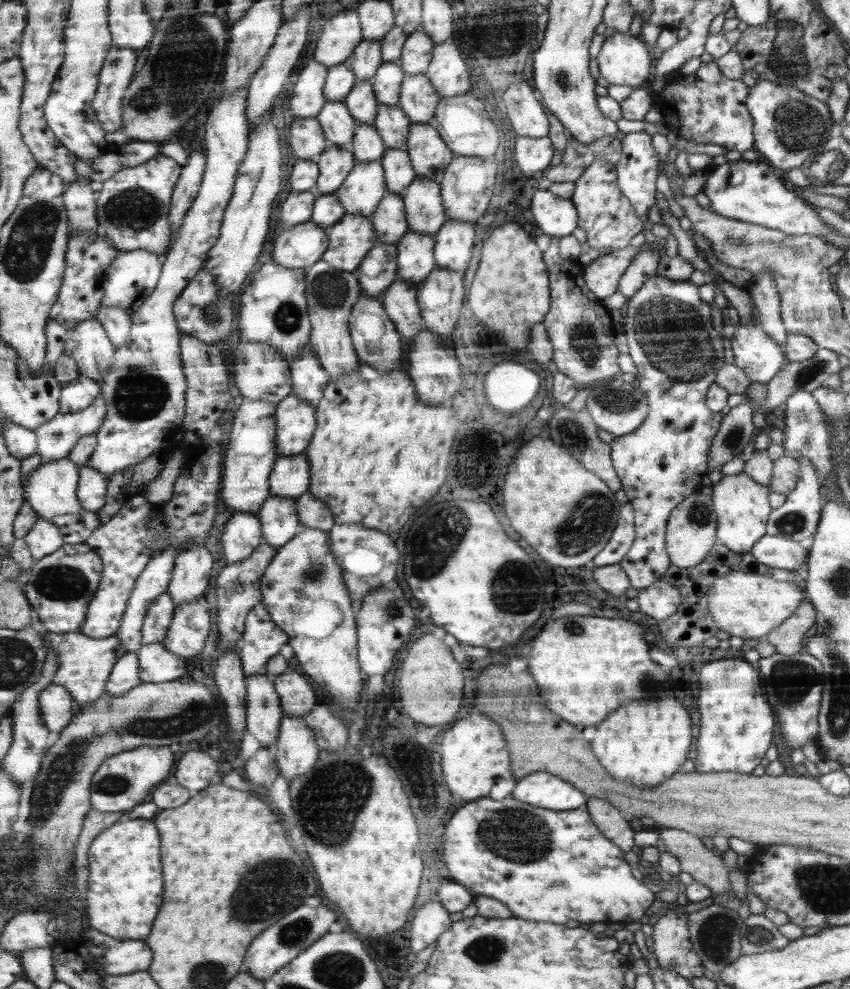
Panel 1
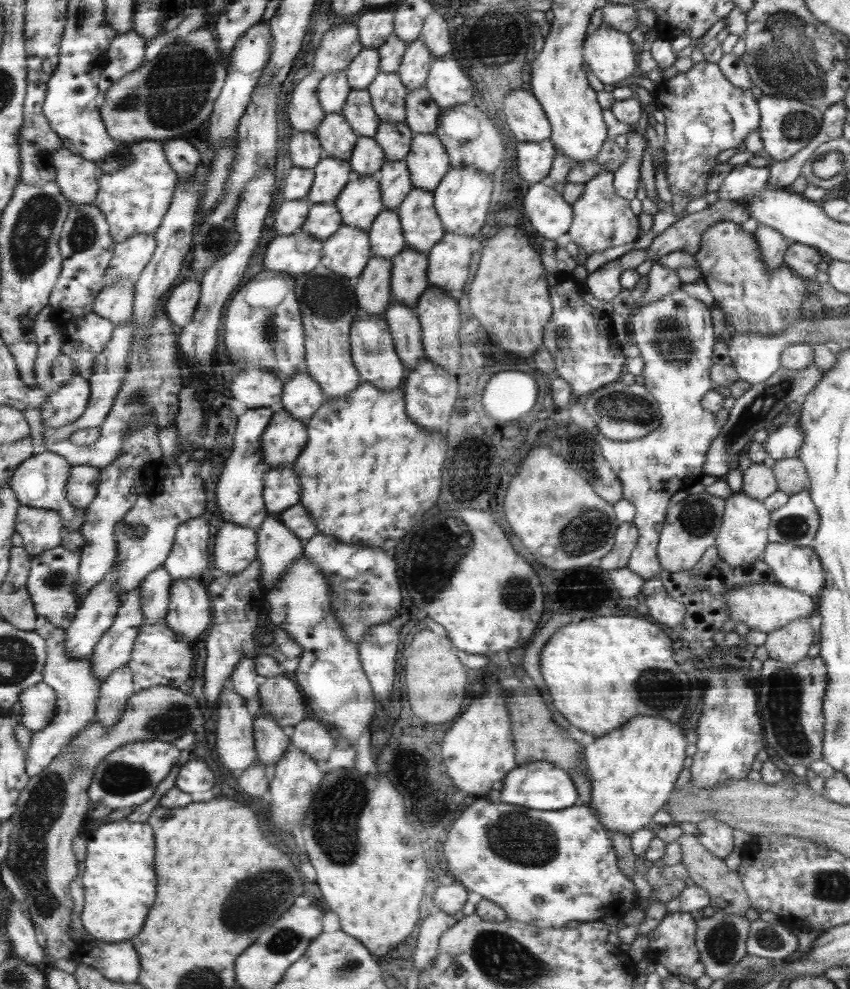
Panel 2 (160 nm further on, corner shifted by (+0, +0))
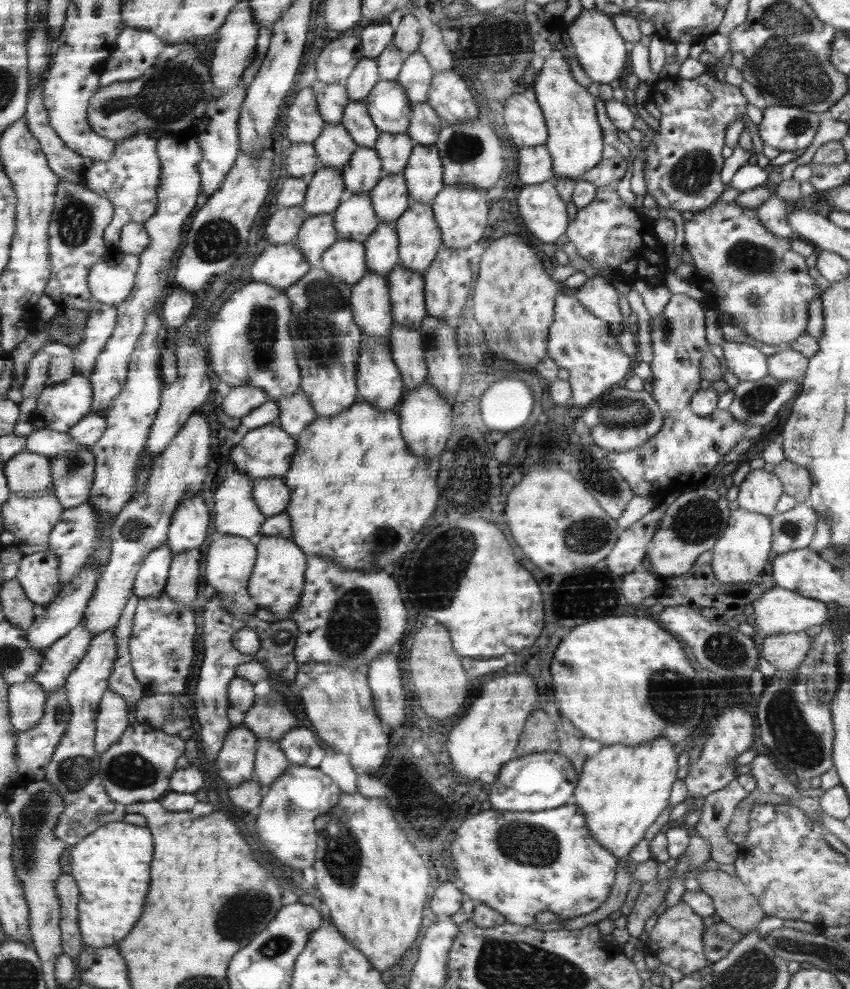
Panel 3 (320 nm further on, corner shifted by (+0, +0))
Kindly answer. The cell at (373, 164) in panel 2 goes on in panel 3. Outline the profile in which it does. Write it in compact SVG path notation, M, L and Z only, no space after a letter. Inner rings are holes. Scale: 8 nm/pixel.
M360 146L343 167L344 185L349 194L370 194L382 176L382 159L374 147Z

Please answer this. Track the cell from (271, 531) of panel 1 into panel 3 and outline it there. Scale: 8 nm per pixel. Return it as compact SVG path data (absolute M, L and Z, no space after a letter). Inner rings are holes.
M259 535L256 539L257 557L249 578L248 594L254 599L257 606L270 610L279 621L290 619L302 599L303 589L306 585L306 570L308 556L289 538L282 536Z

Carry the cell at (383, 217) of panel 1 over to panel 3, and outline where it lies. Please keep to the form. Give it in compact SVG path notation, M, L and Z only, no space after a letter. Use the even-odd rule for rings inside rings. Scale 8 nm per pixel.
M378 222L375 232L364 243L367 270L388 276L398 264L399 236L394 222Z

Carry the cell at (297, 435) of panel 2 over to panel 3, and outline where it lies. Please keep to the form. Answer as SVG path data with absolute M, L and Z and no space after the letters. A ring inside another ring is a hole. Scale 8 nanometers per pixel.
M279 421L272 422L259 429L249 430L242 440L233 446L230 452L235 469L245 472L253 480L272 476L284 476L294 461L298 442L296 436L288 434Z

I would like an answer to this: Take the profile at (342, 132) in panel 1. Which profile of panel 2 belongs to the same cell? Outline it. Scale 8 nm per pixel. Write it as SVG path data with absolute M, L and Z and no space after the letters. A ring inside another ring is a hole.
M341 112L326 114L315 134L322 143L324 156L340 160L351 157L359 138Z

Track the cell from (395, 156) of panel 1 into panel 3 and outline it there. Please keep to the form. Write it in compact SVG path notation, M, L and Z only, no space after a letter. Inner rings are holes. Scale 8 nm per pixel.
M384 174L370 192L378 222L396 222L406 213L410 206L410 192L407 190L407 180L404 174Z

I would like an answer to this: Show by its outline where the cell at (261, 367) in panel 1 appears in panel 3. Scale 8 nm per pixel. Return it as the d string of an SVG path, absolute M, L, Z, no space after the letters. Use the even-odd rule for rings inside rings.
M234 386L224 398L224 421L234 424L237 420L247 416L252 409L258 409L264 402L270 400L267 392L255 386Z

